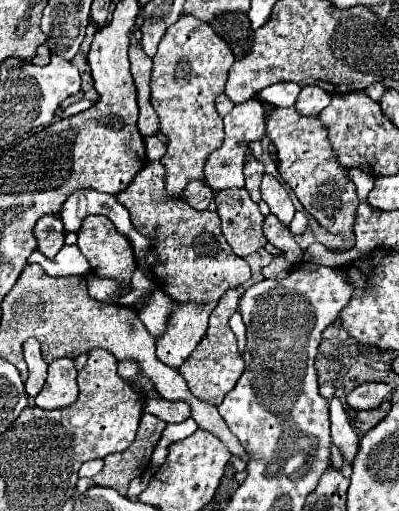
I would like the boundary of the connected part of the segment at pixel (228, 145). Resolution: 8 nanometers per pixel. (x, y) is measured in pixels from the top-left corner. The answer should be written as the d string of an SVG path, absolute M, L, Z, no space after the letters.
M246 100L242 104L236 104L228 116L224 116L224 130L226 130L226 138L224 144L220 146L218 152L212 152L208 156L208 162L204 166L204 174L206 174L206 184L212 190L226 190L226 188L244 188L244 174L242 174L242 166L244 166L244 150L246 144L252 140L262 140L266 134L266 116L264 116L264 108L258 100Z

